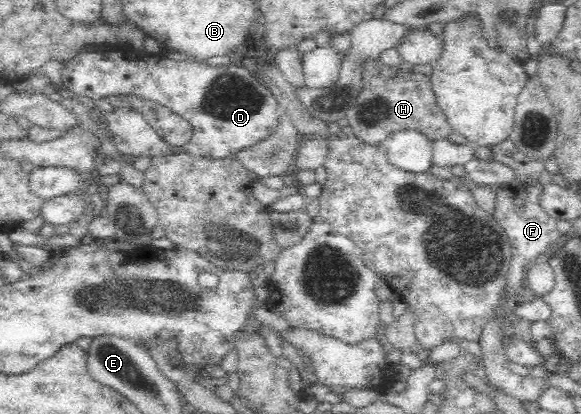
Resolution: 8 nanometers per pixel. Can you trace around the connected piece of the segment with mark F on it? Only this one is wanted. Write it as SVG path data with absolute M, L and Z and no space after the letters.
M510 139L495 146L491 151L491 160L507 165L513 170L513 177L507 183L494 187L495 201L492 216L499 222L507 234L512 247L511 271L508 283L501 293L513 293L514 288L524 288L524 274L531 264L541 260L560 241L562 236L556 228L556 220L543 208L540 202L545 188L558 182L558 179L549 174L541 162L525 158Z

